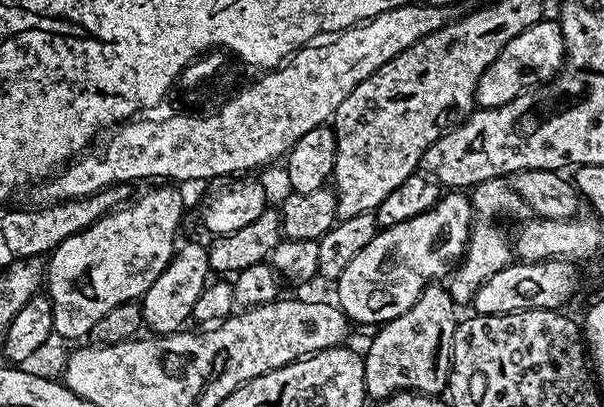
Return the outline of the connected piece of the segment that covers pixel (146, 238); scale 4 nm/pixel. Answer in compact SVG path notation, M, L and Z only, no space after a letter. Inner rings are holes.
M160 184L157 190L152 190L149 194L144 194L140 199L129 201L118 210L106 215L102 220L98 220L90 228L86 228L82 232L78 232L74 236L70 236L70 240L62 240L62 244L58 244L58 248L53 250L50 255L50 261L46 266L46 293L52 299L52 311L54 312L54 331L64 338L80 338L91 335L94 324L98 324L98 320L102 320L102 316L106 316L106 312L110 312L115 306L120 306L123 302L134 302L143 299L144 293L150 288L150 284L154 284L154 280L158 280L158 276L162 276L162 272L167 268L168 263L174 257L174 251L177 249L176 229L180 226L180 217L184 214L184 198L179 194L173 185Z

